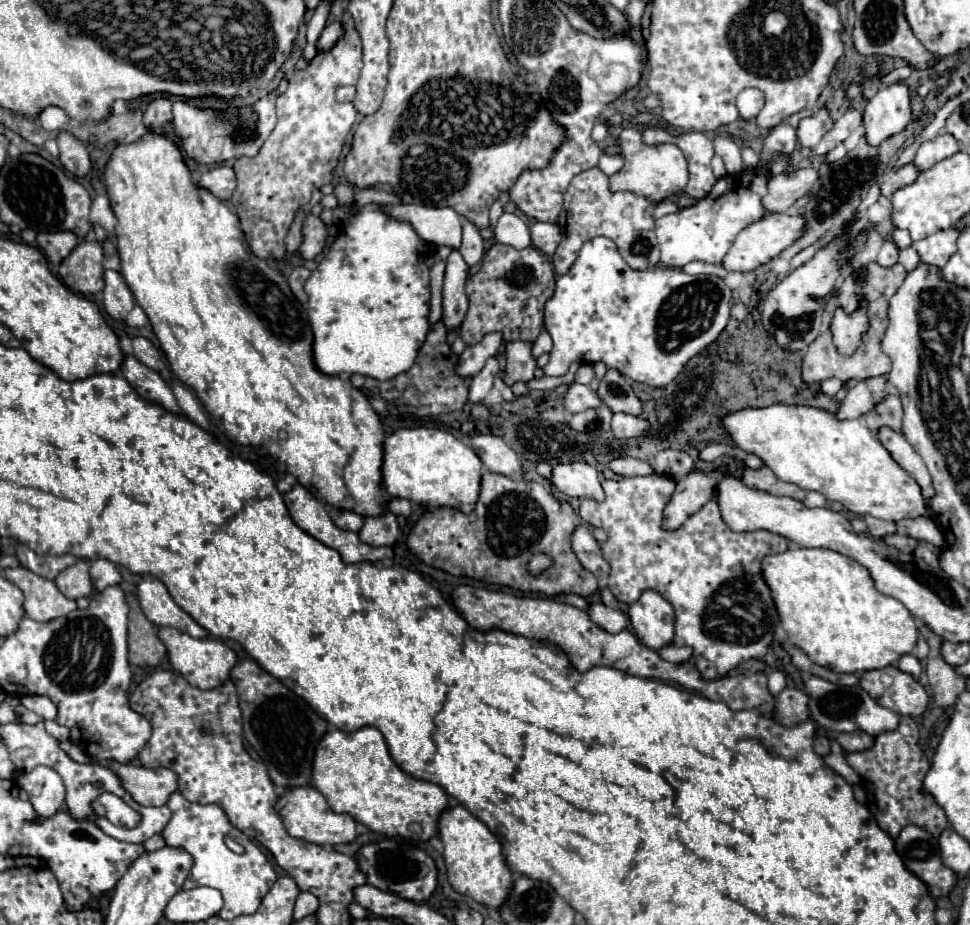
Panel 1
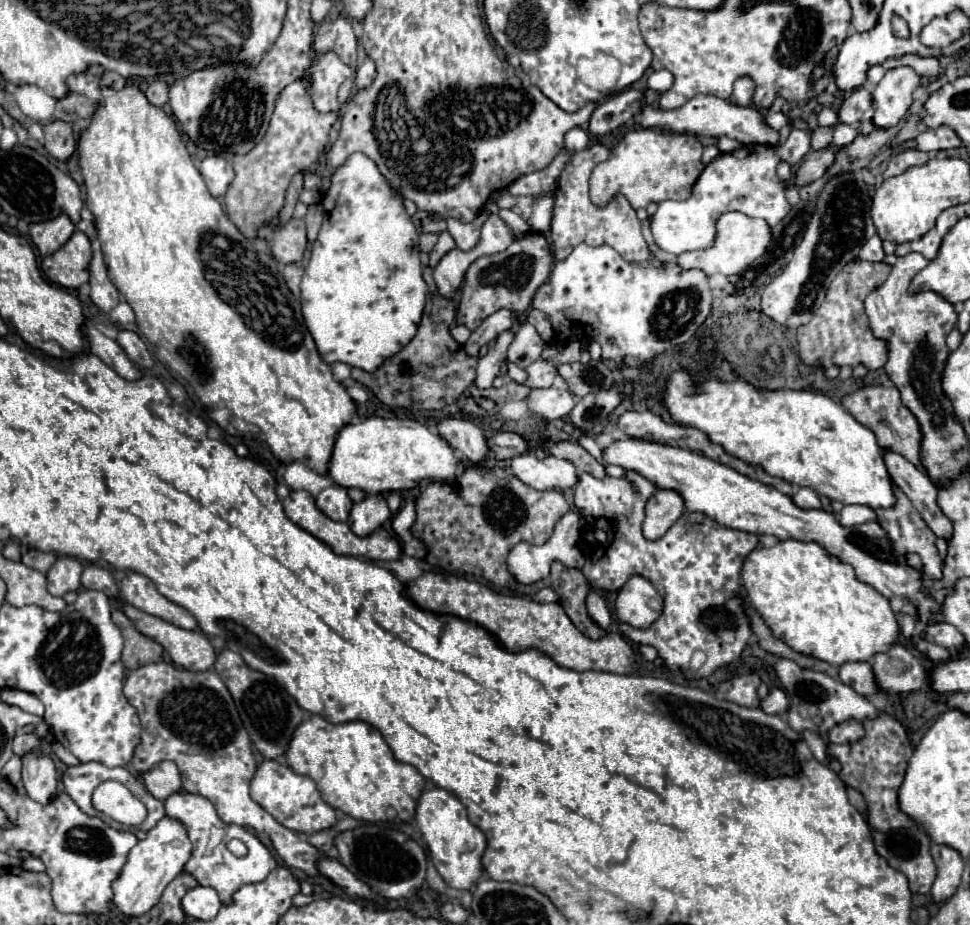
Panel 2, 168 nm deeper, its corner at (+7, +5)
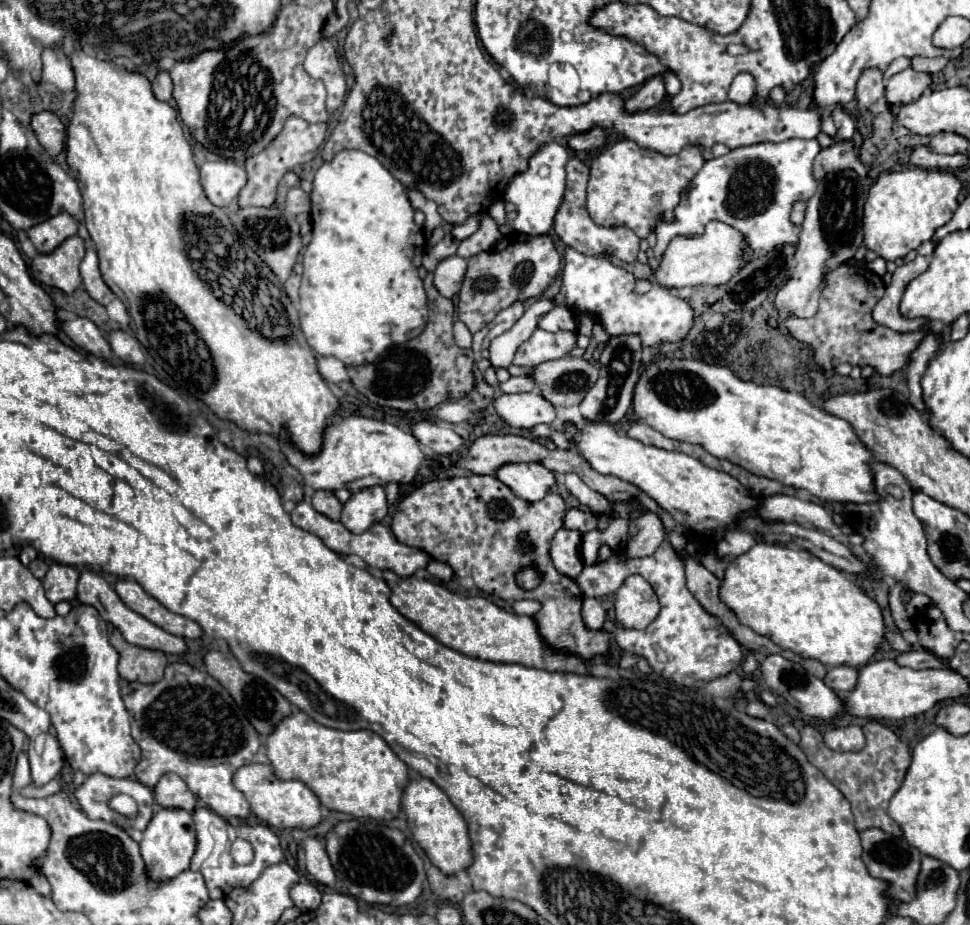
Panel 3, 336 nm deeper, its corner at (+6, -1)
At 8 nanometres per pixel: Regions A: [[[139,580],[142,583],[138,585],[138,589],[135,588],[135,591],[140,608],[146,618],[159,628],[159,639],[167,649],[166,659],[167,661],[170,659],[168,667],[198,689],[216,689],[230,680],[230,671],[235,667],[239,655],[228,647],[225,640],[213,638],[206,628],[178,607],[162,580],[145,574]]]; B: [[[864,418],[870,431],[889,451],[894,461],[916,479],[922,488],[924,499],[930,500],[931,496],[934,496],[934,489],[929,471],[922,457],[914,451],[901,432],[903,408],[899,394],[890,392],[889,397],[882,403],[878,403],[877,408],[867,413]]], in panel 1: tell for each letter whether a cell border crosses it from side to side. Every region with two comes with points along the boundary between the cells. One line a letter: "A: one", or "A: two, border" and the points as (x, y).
A: two, border (159, 628), (171, 626), (195, 637), (210, 635)
B: two, border (900, 432), (890, 426), (883, 425), (874, 433)

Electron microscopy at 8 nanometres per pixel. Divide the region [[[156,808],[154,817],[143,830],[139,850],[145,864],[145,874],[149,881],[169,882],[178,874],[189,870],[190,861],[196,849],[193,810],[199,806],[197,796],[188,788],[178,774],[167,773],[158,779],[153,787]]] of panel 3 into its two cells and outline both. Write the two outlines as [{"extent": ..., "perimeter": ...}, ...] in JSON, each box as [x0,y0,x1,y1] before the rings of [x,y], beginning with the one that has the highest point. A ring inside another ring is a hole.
[{"extent":[153,774,199,813],"perimeter":[[[178,774],[162,775],[153,787],[153,793],[158,808],[178,808],[193,813],[195,807],[199,806],[197,796]]]},{"extent":[139,808,197,882],"perimeter":[[[156,808],[154,817],[143,830],[143,838],[139,843],[149,881],[169,882],[184,870],[189,870],[197,843],[194,829],[193,813],[178,808]]]}]

